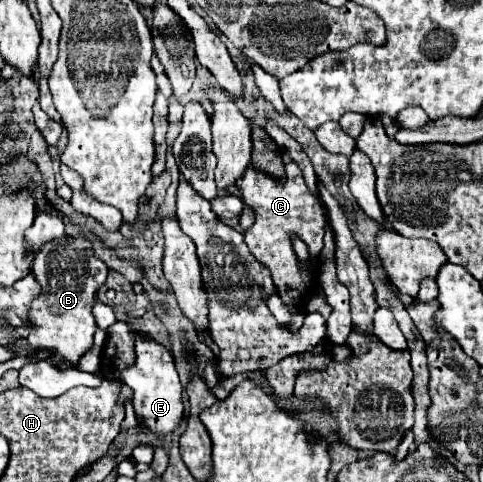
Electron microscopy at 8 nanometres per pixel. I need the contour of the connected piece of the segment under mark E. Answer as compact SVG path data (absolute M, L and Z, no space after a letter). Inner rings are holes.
M137 340L135 354L137 354L137 364L123 372L123 380L135 392L133 406L135 406L135 414L137 414L141 426L149 434L155 434L157 438L161 438L167 432L173 432L183 418L183 402L181 402L183 386L179 382L179 374L175 370L173 356L169 354L169 350L163 344L157 344L155 340Z

